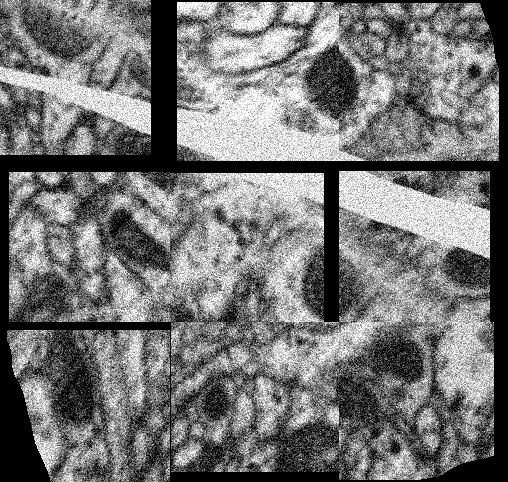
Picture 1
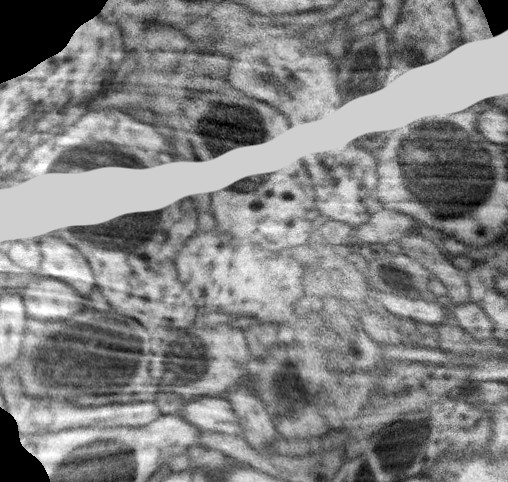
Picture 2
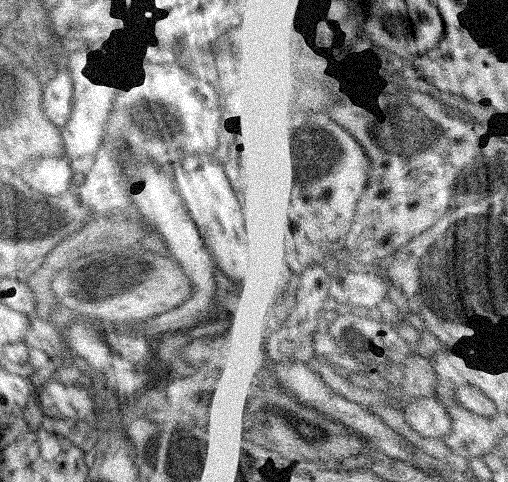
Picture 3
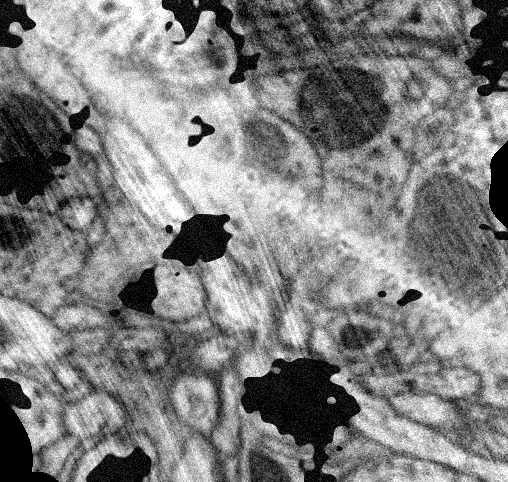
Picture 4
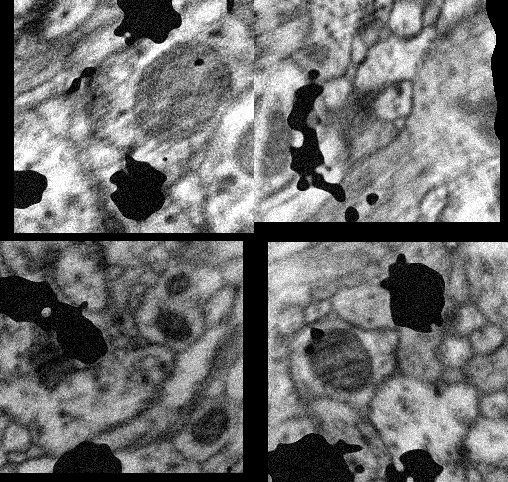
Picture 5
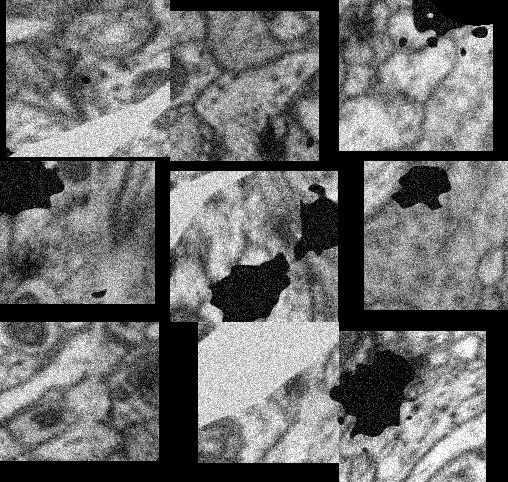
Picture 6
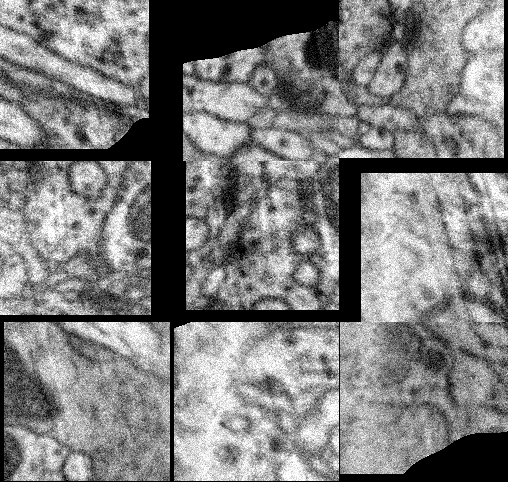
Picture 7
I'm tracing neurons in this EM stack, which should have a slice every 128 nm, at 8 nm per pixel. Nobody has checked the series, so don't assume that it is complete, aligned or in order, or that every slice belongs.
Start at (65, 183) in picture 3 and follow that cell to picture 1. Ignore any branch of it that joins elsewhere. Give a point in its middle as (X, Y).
(250, 14)

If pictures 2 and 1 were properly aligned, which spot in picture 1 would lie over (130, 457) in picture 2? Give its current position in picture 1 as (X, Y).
(68, 50)

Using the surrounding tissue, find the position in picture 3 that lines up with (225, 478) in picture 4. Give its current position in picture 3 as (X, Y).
(142, 464)

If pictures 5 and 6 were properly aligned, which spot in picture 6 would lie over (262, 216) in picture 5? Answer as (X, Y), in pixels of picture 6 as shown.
(109, 234)

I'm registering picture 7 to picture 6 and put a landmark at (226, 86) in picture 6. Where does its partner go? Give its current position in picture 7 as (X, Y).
(473, 118)

